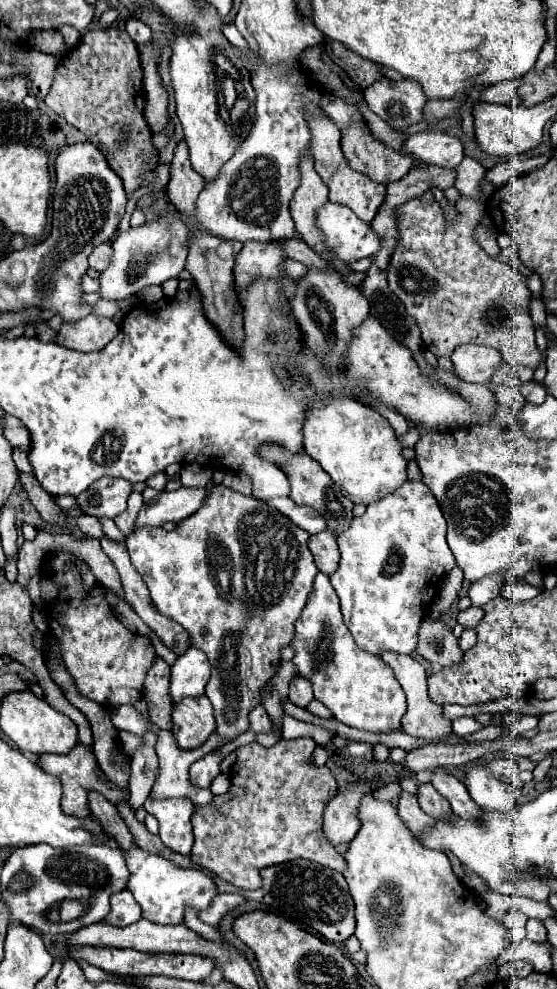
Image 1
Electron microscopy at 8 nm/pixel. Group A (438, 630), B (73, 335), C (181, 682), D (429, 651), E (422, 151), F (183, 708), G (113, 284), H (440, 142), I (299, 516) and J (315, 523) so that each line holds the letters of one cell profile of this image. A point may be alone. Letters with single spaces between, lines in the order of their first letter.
A D
B
C
E H
F
G
I J

